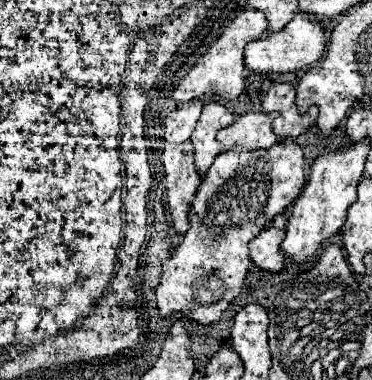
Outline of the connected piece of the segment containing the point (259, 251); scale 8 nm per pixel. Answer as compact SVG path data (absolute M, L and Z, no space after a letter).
M265 228L257 238L249 242L249 256L263 272L279 272L283 268L285 256L281 252L285 230L277 228Z

